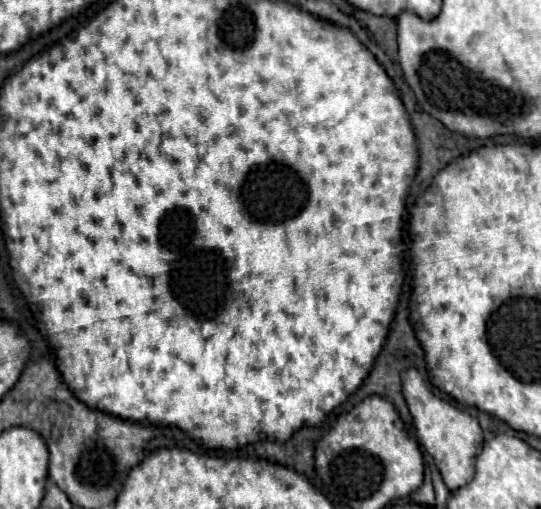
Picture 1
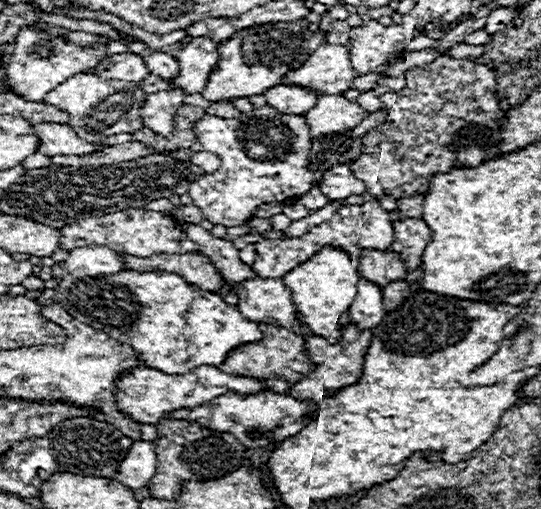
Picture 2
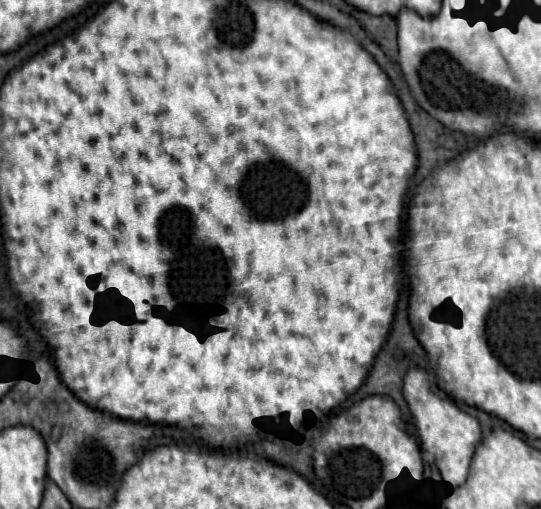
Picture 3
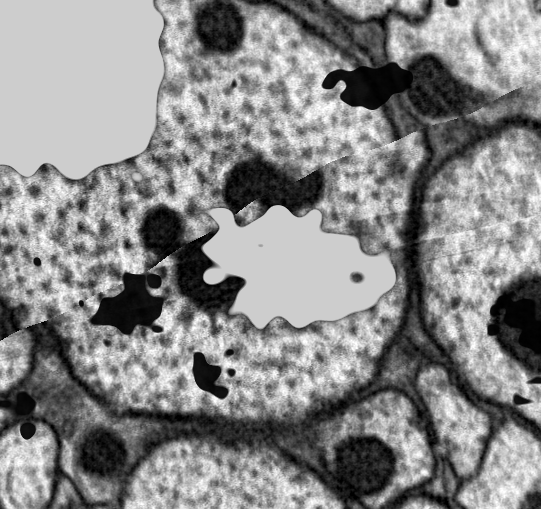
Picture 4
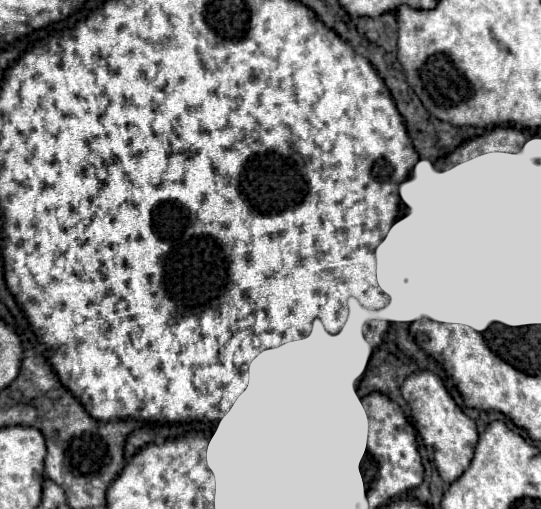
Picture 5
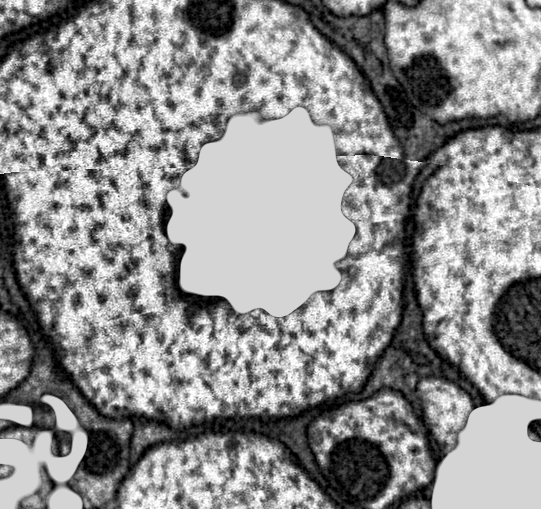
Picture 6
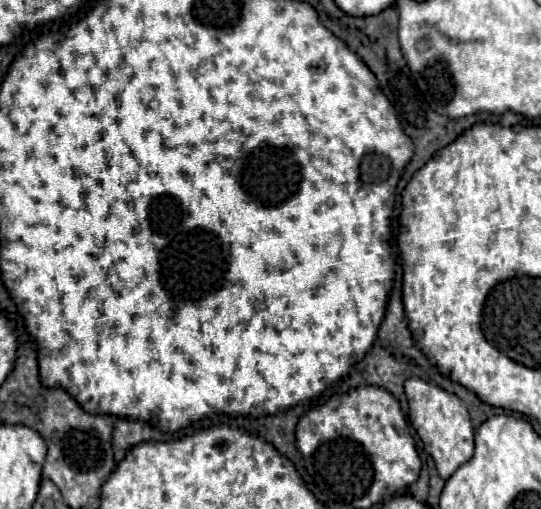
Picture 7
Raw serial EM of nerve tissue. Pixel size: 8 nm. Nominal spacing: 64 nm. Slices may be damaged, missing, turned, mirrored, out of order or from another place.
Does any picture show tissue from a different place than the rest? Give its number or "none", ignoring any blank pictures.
2

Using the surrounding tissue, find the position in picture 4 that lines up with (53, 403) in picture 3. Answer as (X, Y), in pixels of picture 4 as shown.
(65, 397)

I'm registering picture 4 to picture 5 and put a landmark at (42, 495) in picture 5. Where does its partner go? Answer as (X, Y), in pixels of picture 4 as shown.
(54, 489)

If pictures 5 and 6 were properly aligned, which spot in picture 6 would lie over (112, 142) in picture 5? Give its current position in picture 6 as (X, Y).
(99, 142)

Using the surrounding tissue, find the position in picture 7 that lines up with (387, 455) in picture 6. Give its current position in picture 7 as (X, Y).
(374, 455)

